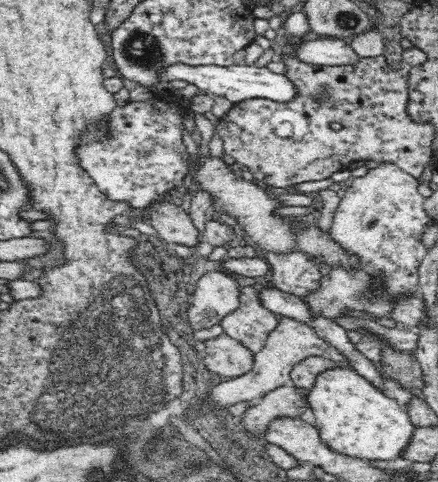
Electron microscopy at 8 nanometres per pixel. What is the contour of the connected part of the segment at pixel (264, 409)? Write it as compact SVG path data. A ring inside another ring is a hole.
M294 383L281 385L267 392L256 403L247 405L247 410L241 415L240 424L247 435L265 432L268 424L277 417L299 417L308 406L307 388L298 388ZM295 389L296 393L295 393ZM299 391L302 392L299 397Z

